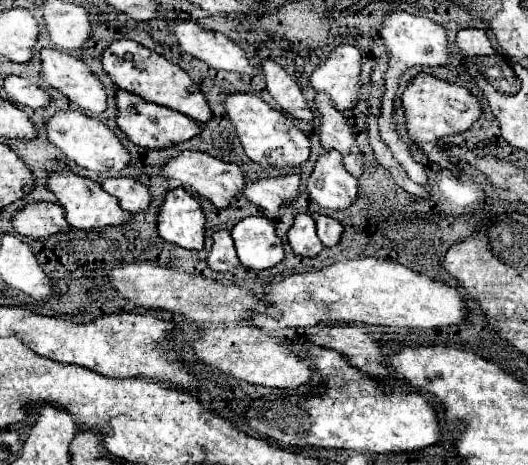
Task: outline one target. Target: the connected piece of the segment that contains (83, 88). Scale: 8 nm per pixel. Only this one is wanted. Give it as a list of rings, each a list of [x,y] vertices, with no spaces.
[[[51,48],[41,50],[41,58],[41,78],[47,86],[63,92],[83,110],[99,114],[107,108],[107,92],[101,80],[83,60]]]

